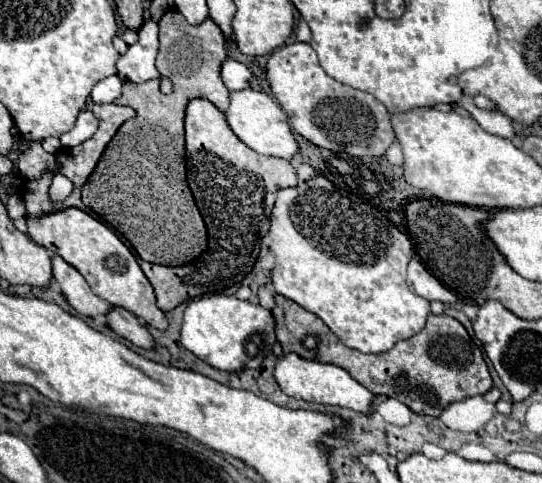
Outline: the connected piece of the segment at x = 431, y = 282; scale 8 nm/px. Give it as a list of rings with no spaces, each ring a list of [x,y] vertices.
[[[412,258],[408,264],[408,284],[412,288],[414,294],[426,298],[426,300],[440,300],[440,302],[448,302],[454,304],[456,302],[456,294],[450,292],[444,284],[440,284],[440,280],[436,280],[418,258]]]

